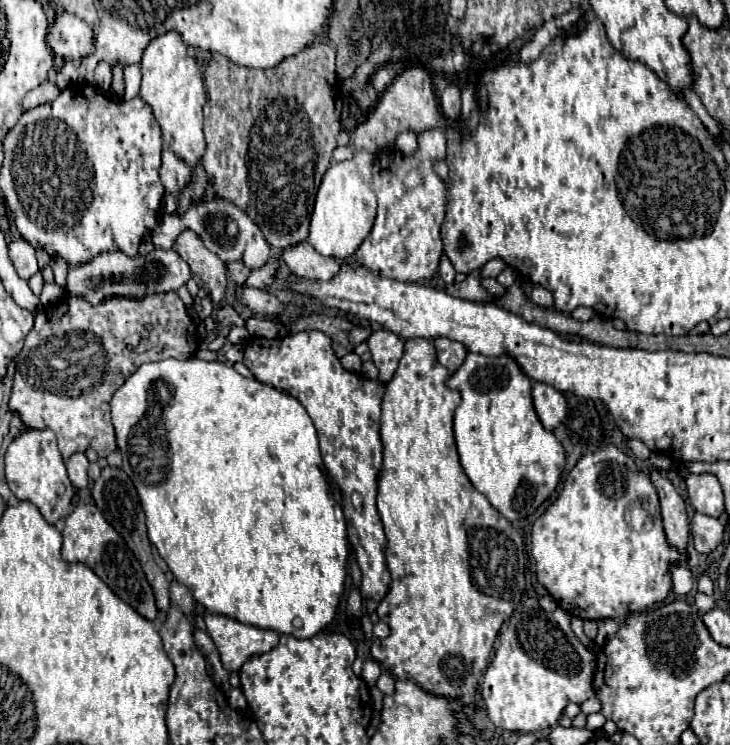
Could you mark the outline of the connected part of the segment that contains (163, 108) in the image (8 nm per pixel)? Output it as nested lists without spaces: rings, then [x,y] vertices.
[[[165,32],[163,36],[151,40],[143,52],[141,72],[143,80],[139,96],[151,106],[153,116],[161,126],[163,142],[175,152],[175,156],[195,168],[205,154],[205,138],[201,128],[207,92],[201,78],[201,70],[197,62],[187,54],[187,46],[183,44],[181,36],[177,32]]]

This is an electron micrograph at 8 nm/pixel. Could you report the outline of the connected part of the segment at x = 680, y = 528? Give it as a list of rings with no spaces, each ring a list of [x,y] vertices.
[[[659,470],[651,472],[651,482],[657,488],[659,500],[661,500],[661,516],[663,516],[663,528],[667,544],[681,552],[683,558],[687,558],[687,544],[689,544],[689,516],[685,510],[685,502],[679,496],[679,492],[673,488],[667,476],[663,476]]]

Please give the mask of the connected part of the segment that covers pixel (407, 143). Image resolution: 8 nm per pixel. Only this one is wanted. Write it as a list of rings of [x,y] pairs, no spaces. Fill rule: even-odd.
[[[405,132],[403,136],[399,136],[397,138],[397,142],[395,142],[395,148],[397,150],[401,150],[403,154],[413,154],[415,150],[417,150],[417,134],[415,132]]]

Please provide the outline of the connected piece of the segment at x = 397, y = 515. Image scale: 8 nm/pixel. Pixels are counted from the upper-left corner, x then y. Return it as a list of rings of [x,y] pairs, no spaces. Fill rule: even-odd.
[[[413,338],[405,342],[405,354],[399,362],[399,368],[393,376],[393,380],[387,384],[387,392],[383,396],[383,410],[381,410],[381,440],[383,440],[383,470],[379,476],[379,494],[377,494],[377,508],[379,508],[379,516],[383,520],[385,526],[385,534],[389,540],[387,546],[387,568],[391,572],[391,586],[387,596],[379,602],[377,606],[377,614],[383,622],[387,622],[389,626],[389,636],[387,638],[377,638],[371,644],[371,656],[373,660],[379,662],[379,666],[387,672],[391,672],[395,678],[399,680],[411,680],[415,684],[419,684],[421,688],[425,688],[427,692],[435,694],[435,696],[443,696],[443,698],[453,698],[453,700],[461,700],[467,706],[473,706],[475,710],[479,710],[479,706],[475,706],[475,688],[489,664],[489,654],[493,650],[495,638],[501,630],[501,624],[513,614],[515,606],[521,600],[521,594],[525,590],[525,546],[523,546],[523,538],[521,534],[511,526],[511,522],[501,516],[491,502],[487,500],[485,494],[481,494],[479,490],[475,490],[475,486],[469,482],[467,474],[461,468],[459,456],[457,456],[457,448],[455,448],[455,436],[453,436],[453,410],[459,406],[461,396],[455,390],[449,390],[445,380],[447,380],[449,372],[447,368],[443,368],[437,360],[435,360],[435,350],[433,344],[425,338]]]

